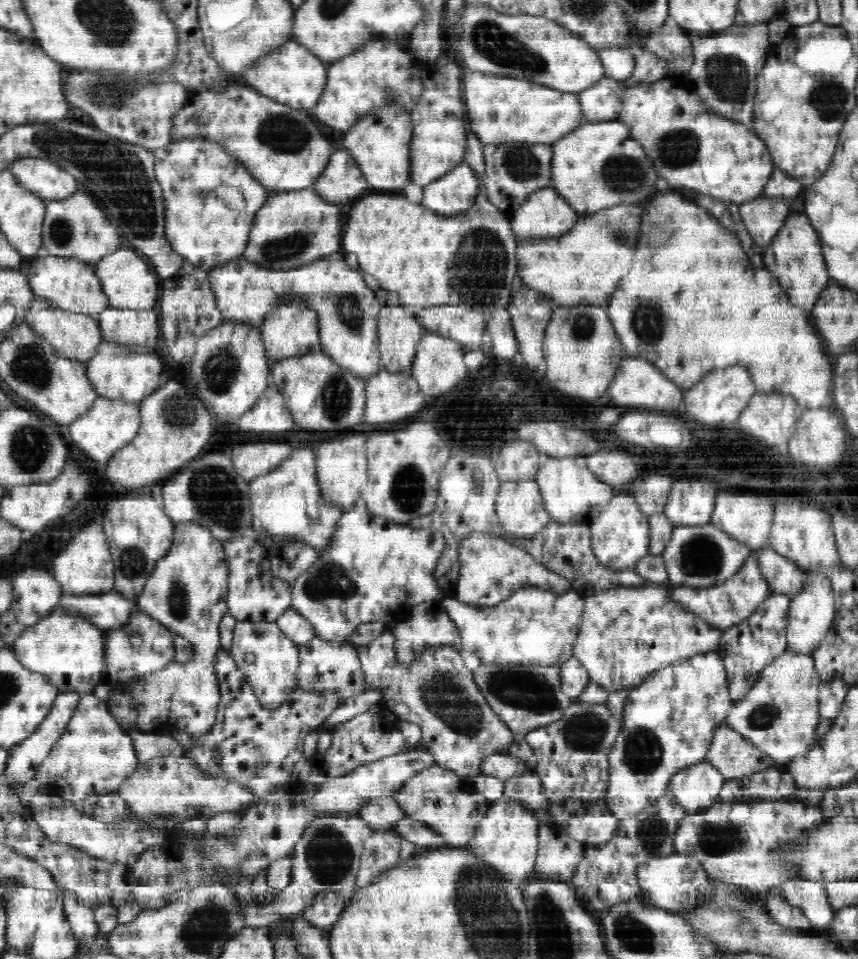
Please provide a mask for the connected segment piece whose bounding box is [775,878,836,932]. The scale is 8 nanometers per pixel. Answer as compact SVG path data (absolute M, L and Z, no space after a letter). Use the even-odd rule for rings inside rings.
M796 878L782 883L775 891L780 892L790 904L802 909L811 923L810 932L832 925L836 911L828 902L824 882Z

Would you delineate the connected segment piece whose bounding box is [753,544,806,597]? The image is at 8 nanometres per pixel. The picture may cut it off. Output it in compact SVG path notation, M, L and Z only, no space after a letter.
M768 544L764 548L753 550L753 552L758 555L760 571L766 577L773 592L789 597L799 592L806 576L805 572L799 569L793 560L774 552Z

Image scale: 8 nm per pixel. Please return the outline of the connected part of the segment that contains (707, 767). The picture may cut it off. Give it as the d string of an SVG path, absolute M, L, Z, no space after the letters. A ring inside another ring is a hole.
M704 758L702 762L676 772L666 794L672 794L688 812L702 812L718 802L725 781L720 771Z

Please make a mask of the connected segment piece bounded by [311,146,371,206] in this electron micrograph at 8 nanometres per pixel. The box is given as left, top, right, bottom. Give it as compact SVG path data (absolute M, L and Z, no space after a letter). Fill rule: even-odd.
M339 146L322 174L317 178L311 188L316 189L328 201L337 201L338 204L348 204L346 200L360 196L362 192L371 190L369 181L365 179L361 169L356 168L357 161ZM356 162L356 164L354 164Z

